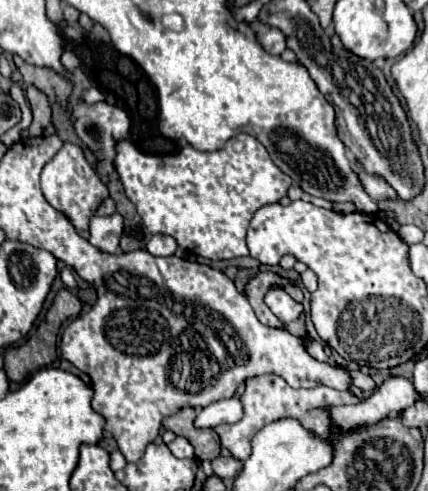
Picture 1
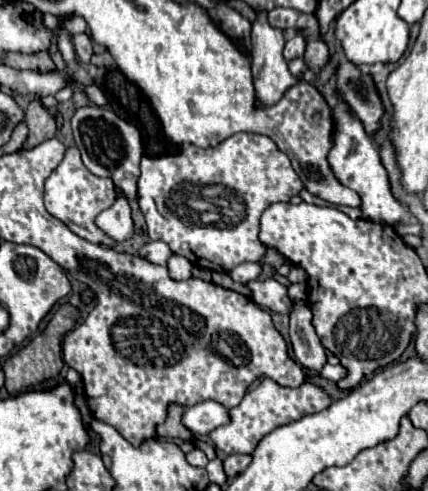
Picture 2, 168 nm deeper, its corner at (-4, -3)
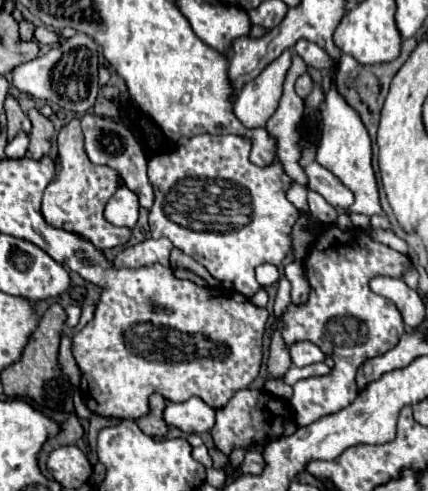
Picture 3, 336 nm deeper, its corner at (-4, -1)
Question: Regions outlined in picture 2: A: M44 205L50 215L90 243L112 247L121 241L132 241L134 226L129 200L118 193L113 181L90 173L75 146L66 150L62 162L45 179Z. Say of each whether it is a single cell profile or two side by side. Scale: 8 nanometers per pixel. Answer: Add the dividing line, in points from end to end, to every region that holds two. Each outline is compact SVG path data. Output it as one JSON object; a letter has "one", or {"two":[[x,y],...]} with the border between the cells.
{"A":{"two":[[118,193],[113,202],[94,219],[94,223],[115,243]]}}

